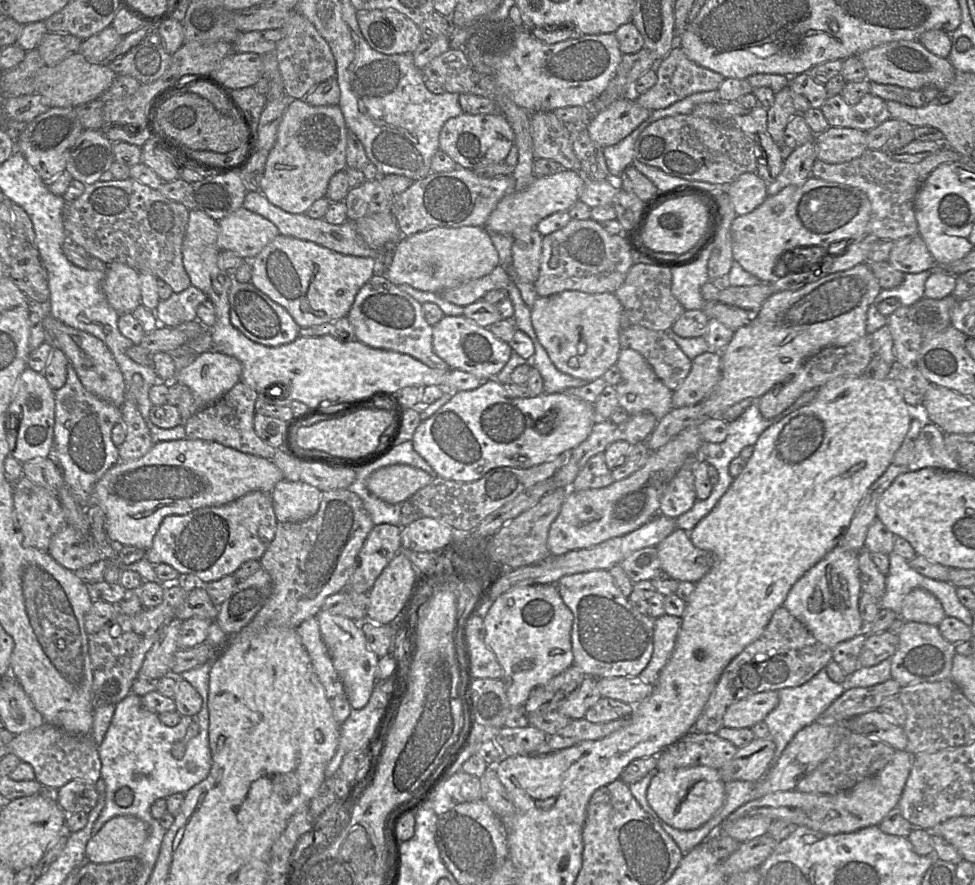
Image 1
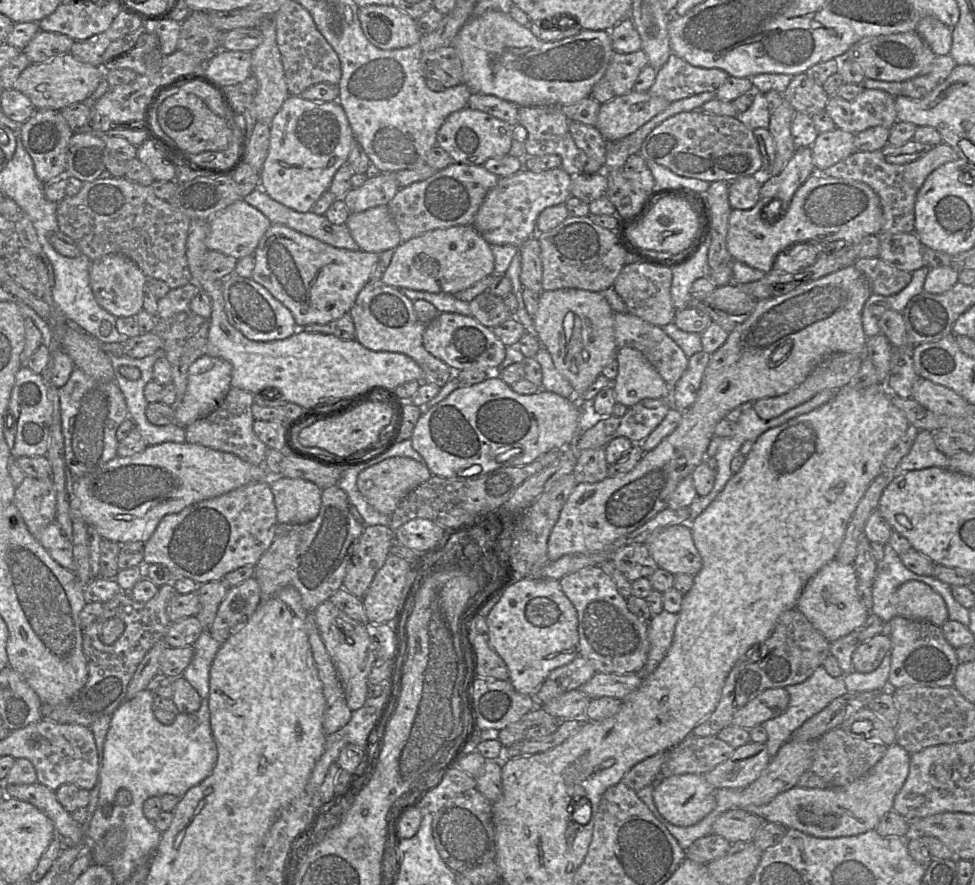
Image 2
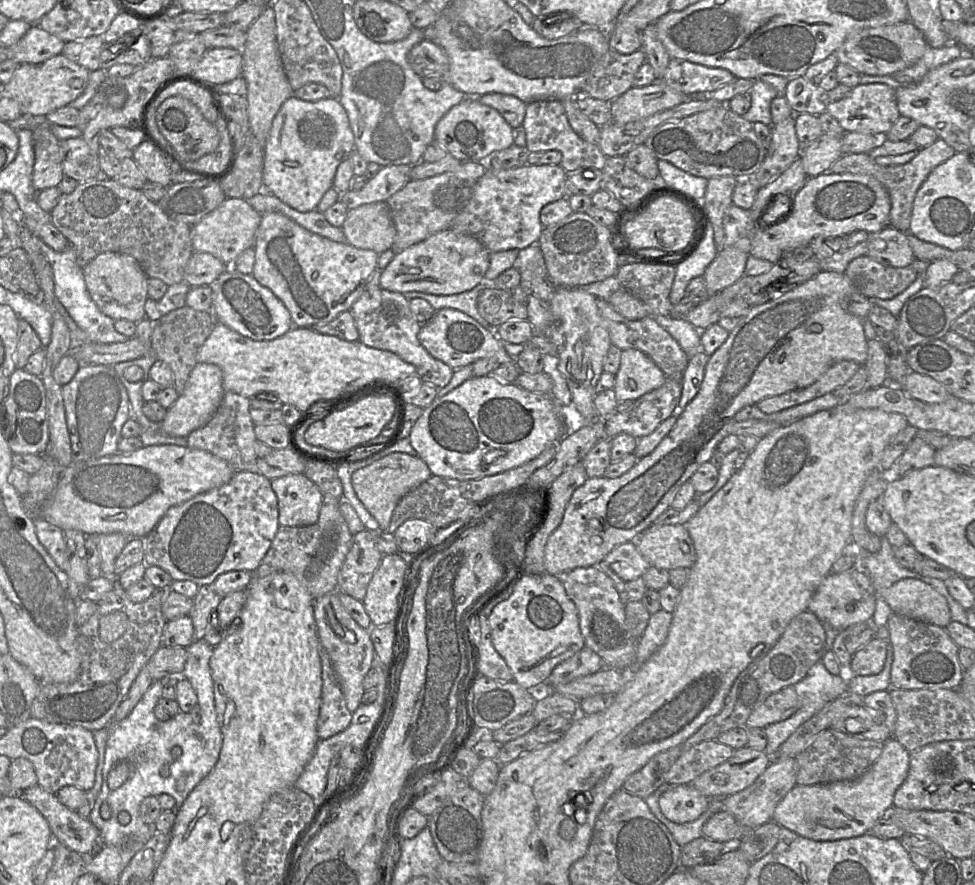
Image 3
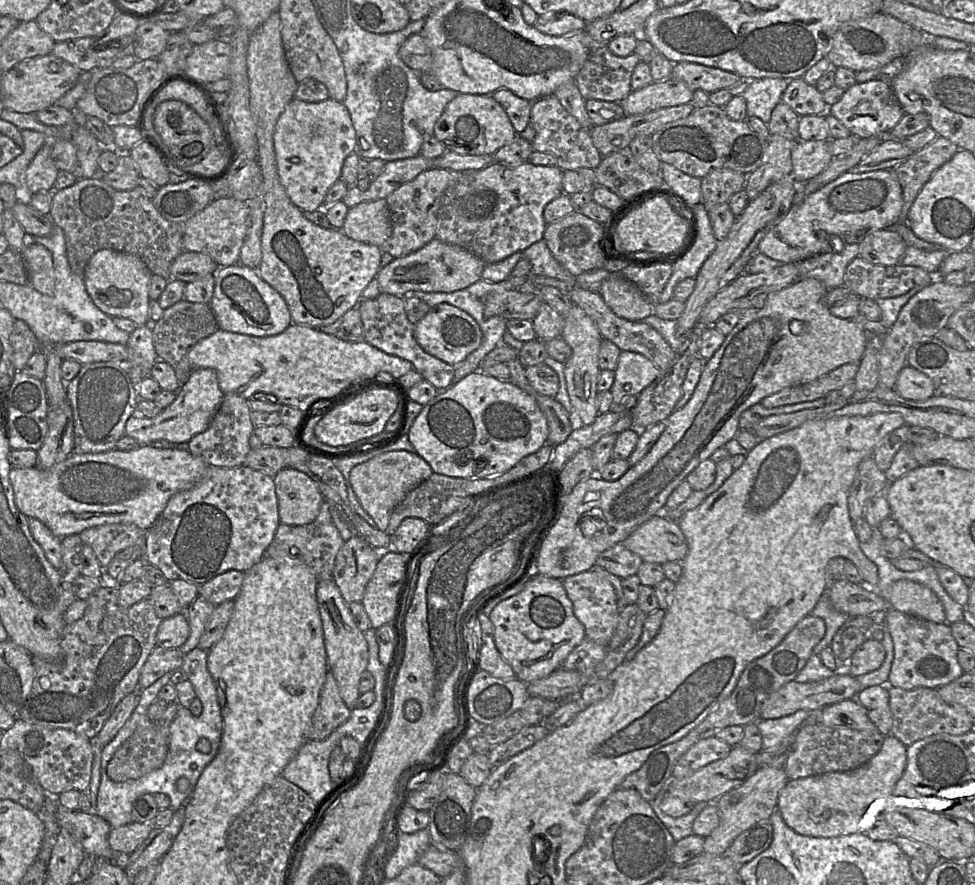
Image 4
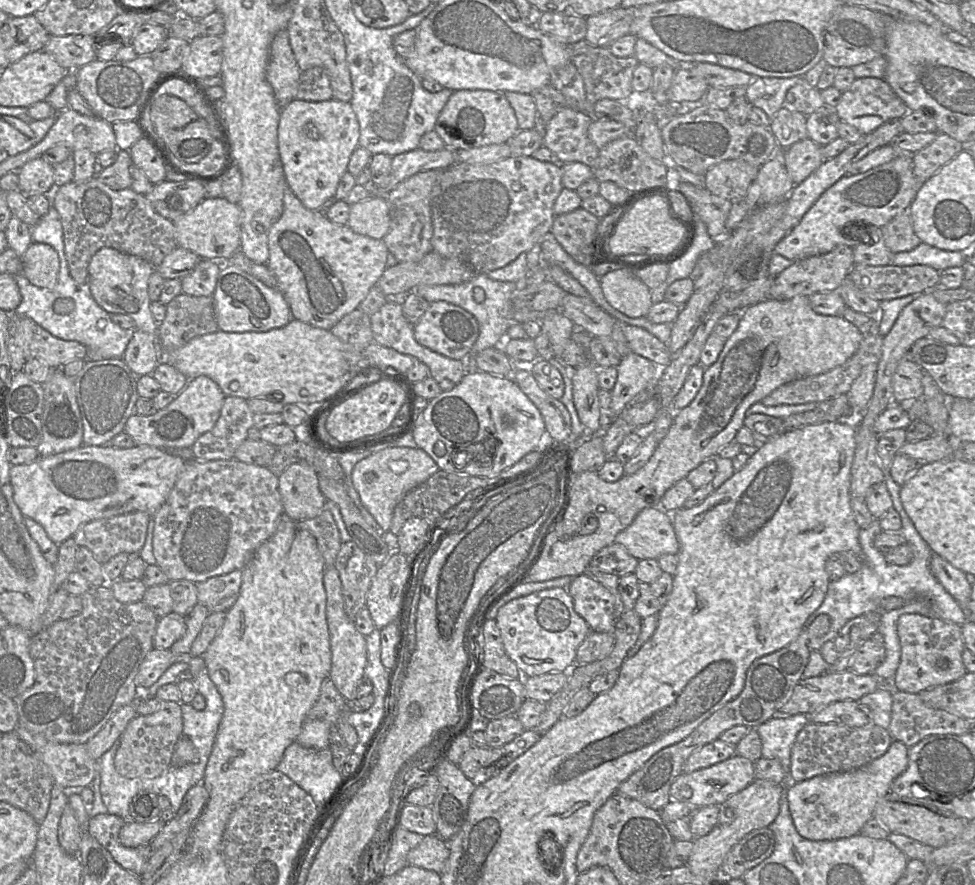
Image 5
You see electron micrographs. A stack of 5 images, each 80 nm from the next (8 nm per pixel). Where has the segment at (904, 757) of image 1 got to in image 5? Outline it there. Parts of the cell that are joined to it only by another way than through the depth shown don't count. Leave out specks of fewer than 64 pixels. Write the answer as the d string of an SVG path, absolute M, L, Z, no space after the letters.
M893 740L883 755L860 768L791 781L785 792L797 832L813 841L837 840L859 834L864 824L873 817L877 802L891 791L892 782L907 764L908 747Z

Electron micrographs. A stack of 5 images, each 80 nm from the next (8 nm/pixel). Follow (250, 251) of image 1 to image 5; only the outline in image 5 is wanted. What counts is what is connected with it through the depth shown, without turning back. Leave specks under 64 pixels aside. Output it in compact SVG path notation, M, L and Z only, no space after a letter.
M223 197L205 198L191 211L172 222L178 247L190 250L200 258L227 262L240 250L242 211L238 204Z

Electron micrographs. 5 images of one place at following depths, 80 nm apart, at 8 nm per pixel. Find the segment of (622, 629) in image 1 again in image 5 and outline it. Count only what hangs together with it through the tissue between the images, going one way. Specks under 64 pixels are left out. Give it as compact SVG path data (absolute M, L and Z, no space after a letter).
M589 574L572 579L567 587L575 612L589 625L591 631L613 632L617 621L614 614L614 597Z

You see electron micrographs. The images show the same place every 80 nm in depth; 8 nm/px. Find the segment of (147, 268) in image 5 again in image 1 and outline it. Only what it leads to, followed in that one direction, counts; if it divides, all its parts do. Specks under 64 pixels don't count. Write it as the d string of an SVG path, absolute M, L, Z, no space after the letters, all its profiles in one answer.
M107 264L102 290L119 314L132 313L141 304L139 273L126 264Z

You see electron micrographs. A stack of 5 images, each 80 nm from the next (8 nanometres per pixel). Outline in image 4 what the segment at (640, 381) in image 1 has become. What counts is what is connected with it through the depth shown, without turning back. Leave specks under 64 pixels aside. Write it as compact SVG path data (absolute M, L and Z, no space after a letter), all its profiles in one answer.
M621 351L615 372L614 384L611 388L614 406L629 395L638 396L660 375L659 368L642 354Z

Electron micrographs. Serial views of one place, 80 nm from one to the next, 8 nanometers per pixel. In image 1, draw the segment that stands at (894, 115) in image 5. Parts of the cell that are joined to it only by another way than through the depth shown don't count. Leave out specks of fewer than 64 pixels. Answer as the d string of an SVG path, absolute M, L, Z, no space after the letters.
M868 93L854 104L848 104L841 95L828 97L820 110L831 127L854 128L867 132L891 119L886 102Z

